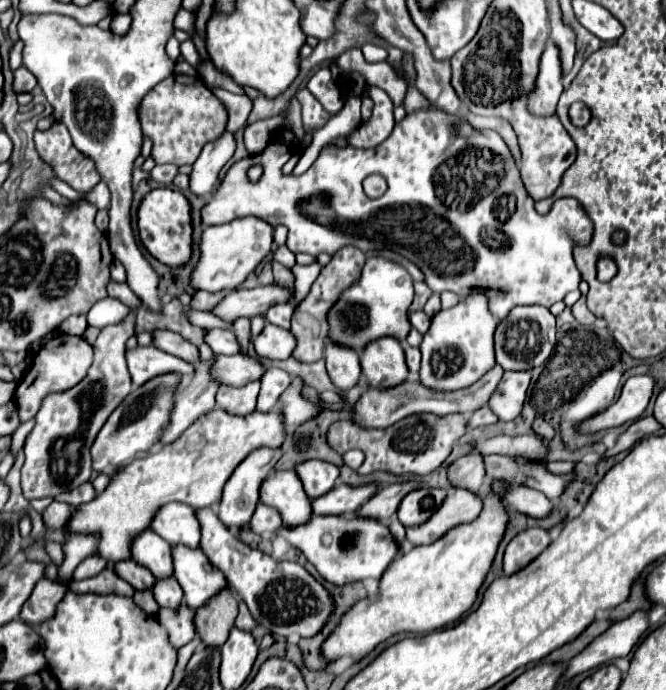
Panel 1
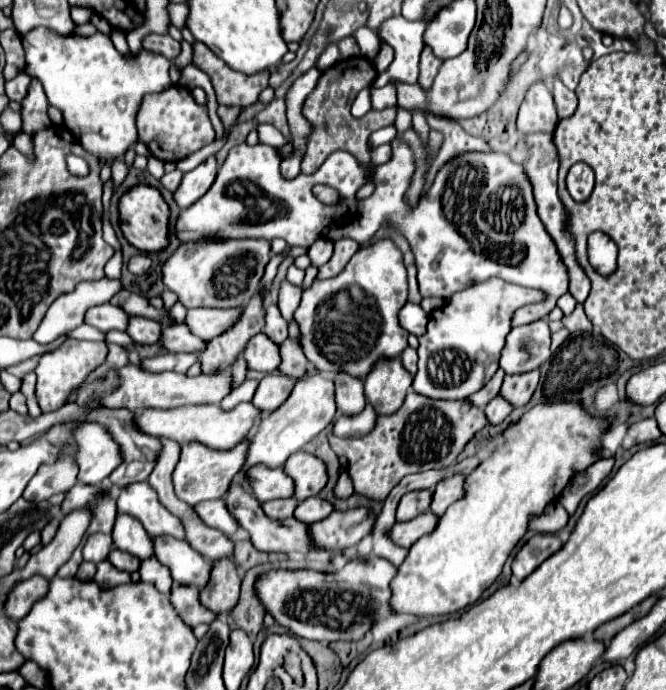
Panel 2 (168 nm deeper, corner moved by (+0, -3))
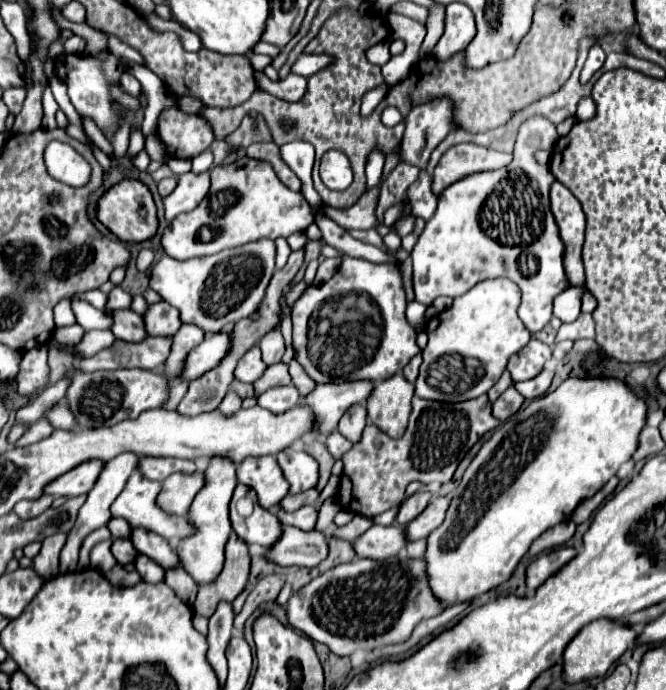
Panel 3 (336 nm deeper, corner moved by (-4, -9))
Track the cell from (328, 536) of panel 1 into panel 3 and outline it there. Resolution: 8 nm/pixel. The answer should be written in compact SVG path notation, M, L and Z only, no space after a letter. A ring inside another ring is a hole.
M238 484L230 502L230 512L232 512L232 528L234 532L248 544L260 544L262 548L272 546L276 542L276 534L280 534L280 520L276 518L274 512L262 508L258 504L256 492L244 484ZM244 496L250 496L254 504L254 512L250 516L240 516L236 510L236 502Z

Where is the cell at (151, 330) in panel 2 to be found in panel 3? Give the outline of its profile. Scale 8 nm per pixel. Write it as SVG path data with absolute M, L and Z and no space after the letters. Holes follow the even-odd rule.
M106 310L106 312L112 316L110 330L118 340L140 342L146 338L140 314L132 312L132 310Z

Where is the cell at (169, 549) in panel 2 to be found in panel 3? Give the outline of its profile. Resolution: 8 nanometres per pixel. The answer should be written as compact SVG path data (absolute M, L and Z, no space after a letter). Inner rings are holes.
M132 528L130 536L132 536L130 540L132 540L134 548L138 552L146 554L148 558L152 558L154 562L158 562L162 568L180 564L178 558L176 558L176 552L172 550L172 546L164 538L160 538L158 534L154 534L150 530L144 530L144 528Z

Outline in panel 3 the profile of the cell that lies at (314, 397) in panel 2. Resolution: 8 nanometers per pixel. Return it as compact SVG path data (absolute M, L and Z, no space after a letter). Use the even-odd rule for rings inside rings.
M356 380L356 382L344 382L344 384L318 384L318 386L306 396L306 404L312 408L312 412L316 414L316 418L320 418L320 430L316 430L314 436L318 436L318 434L324 434L324 436L326 436L328 432L332 432L332 430L338 426L342 414L344 414L350 406L366 402L372 390L374 390L374 382L370 382L370 380Z

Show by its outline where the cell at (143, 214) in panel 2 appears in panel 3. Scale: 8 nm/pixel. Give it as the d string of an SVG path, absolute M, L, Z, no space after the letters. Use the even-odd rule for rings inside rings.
M124 178L118 184L114 184L112 188L108 188L98 204L96 204L96 218L112 232L116 234L122 242L144 242L148 238L152 238L156 234L158 228L158 220L156 220L156 206L152 200L150 190L140 182L140 180L130 180ZM138 208L146 208L146 214L140 216Z

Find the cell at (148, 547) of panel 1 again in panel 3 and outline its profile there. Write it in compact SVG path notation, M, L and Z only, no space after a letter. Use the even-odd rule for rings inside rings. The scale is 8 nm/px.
M110 518L112 522L108 522L108 530L112 534L112 538L130 538L130 526L128 522L124 522L124 518Z

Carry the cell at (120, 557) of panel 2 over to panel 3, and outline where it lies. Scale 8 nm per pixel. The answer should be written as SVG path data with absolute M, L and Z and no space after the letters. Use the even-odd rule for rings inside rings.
M114 538L112 540L112 554L118 560L118 564L124 566L128 562L134 562L138 552L136 552L136 548L132 546L132 542L128 538Z

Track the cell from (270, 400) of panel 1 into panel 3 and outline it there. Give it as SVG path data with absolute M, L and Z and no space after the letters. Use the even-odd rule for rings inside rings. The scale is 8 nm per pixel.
M276 386L258 396L258 406L266 408L274 414L282 414L282 412L290 410L292 406L296 406L298 398L300 398L300 394L294 386Z

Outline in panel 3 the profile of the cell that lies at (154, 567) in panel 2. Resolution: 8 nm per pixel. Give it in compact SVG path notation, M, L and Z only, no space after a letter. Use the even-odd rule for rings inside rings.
M138 554L138 556L136 556L134 566L136 566L138 574L140 574L146 582L156 584L156 582L160 582L162 576L164 576L164 568L162 568L160 564L152 562L152 558L148 558L148 556L144 556L144 554Z

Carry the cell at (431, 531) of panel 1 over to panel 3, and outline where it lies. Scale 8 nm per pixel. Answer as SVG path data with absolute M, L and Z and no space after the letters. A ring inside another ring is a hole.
M372 526L362 536L358 536L352 544L358 558L370 558L370 560L384 560L390 556L396 556L404 540L402 526Z

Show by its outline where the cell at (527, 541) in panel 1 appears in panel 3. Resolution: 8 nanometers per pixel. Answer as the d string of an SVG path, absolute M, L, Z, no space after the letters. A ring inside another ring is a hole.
M560 546L560 548L554 548L552 552L542 552L540 556L536 556L530 562L528 572L526 572L526 584L528 584L528 588L536 590L550 576L554 576L556 570L566 566L574 556L576 556L576 550L570 548L570 546Z

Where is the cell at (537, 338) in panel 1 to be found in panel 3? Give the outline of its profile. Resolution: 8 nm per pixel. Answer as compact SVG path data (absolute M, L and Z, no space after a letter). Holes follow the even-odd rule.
M532 338L526 344L526 348L522 348L518 354L514 354L508 362L508 370L512 374L512 380L520 382L520 380L534 378L536 374L540 374L540 370L550 360L550 356L552 356L550 346Z

